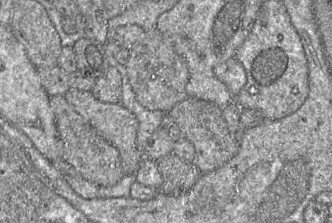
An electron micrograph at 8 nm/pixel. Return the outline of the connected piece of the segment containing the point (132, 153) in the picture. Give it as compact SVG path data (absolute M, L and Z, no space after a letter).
M69 88L64 94L64 97L69 105L80 114L101 137L118 150L123 175L136 173L144 157L137 147L138 121L135 115L121 103L105 103L99 101L93 96L91 91Z

